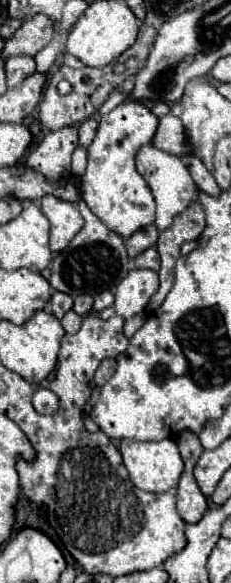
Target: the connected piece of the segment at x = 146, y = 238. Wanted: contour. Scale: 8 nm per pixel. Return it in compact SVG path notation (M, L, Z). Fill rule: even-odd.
M149 225L149 227L143 227L139 231L135 231L127 241L127 253L131 259L135 259L139 253L143 253L145 249L153 247L157 243L157 237L159 237L159 231L155 229L155 225Z

